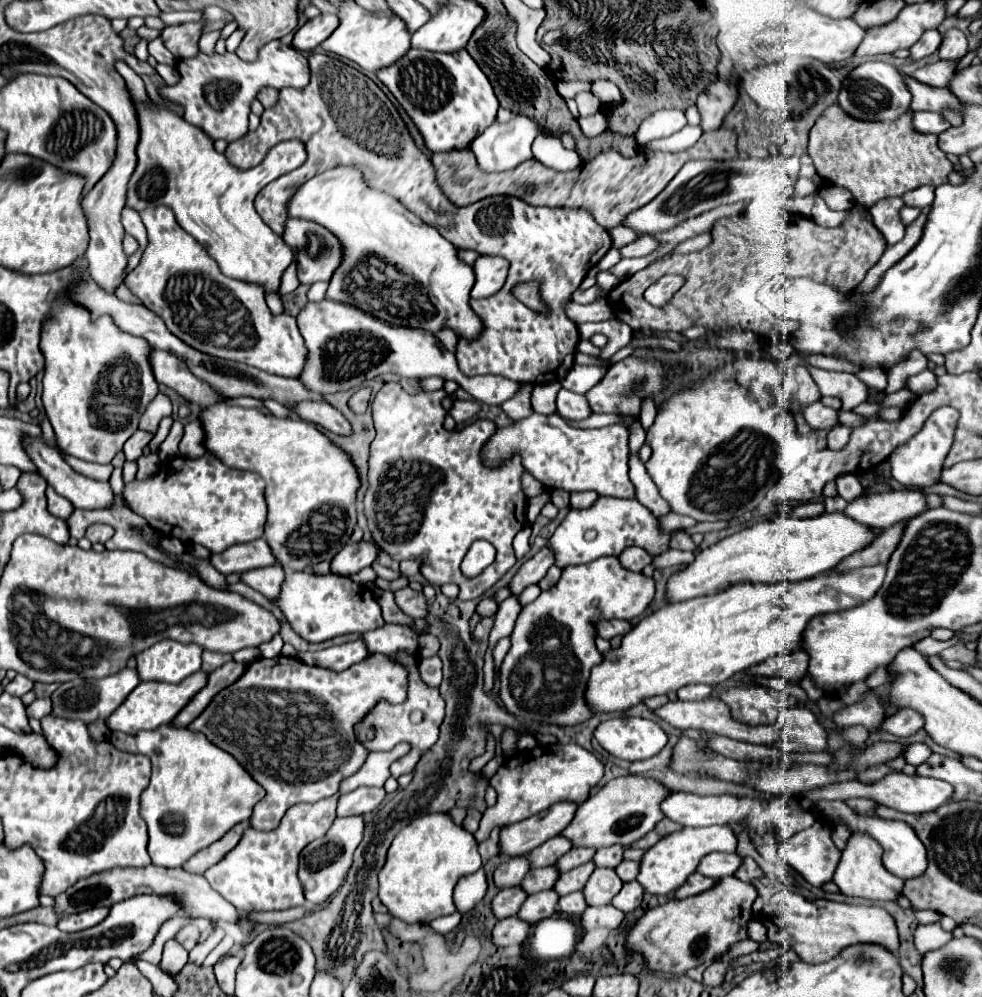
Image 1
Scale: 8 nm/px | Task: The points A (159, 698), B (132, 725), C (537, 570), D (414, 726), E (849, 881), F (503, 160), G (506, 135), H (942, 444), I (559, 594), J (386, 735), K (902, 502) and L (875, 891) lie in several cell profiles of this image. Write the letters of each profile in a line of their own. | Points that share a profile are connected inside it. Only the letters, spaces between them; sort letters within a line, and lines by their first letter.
A B
C
D J
E L
F G
H
I
K

